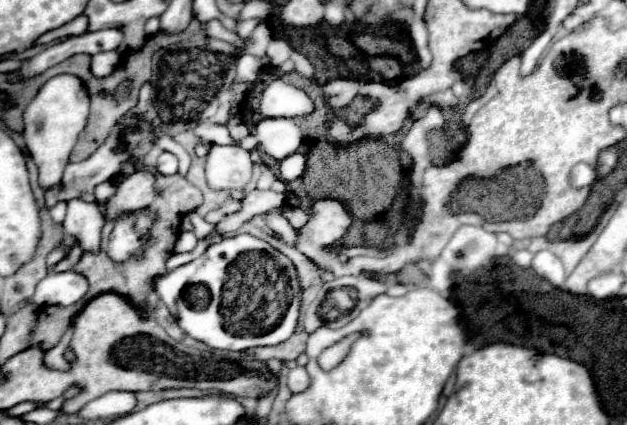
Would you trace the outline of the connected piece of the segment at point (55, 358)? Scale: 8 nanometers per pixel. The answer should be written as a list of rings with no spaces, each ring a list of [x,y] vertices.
[[[70,326],[63,335],[61,342],[45,353],[45,357],[43,357],[43,365],[45,365],[45,367],[49,367],[49,369],[63,369],[63,371],[69,371],[71,365],[69,365],[69,361],[63,357],[63,353],[65,353],[65,349],[69,347],[73,331],[73,326]]]

